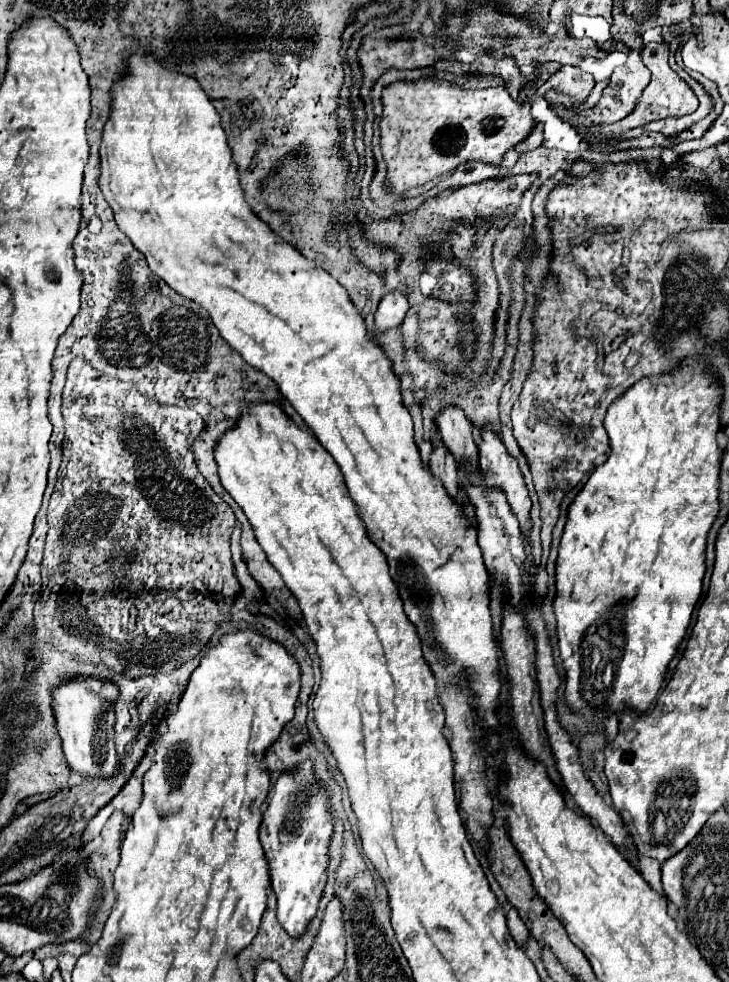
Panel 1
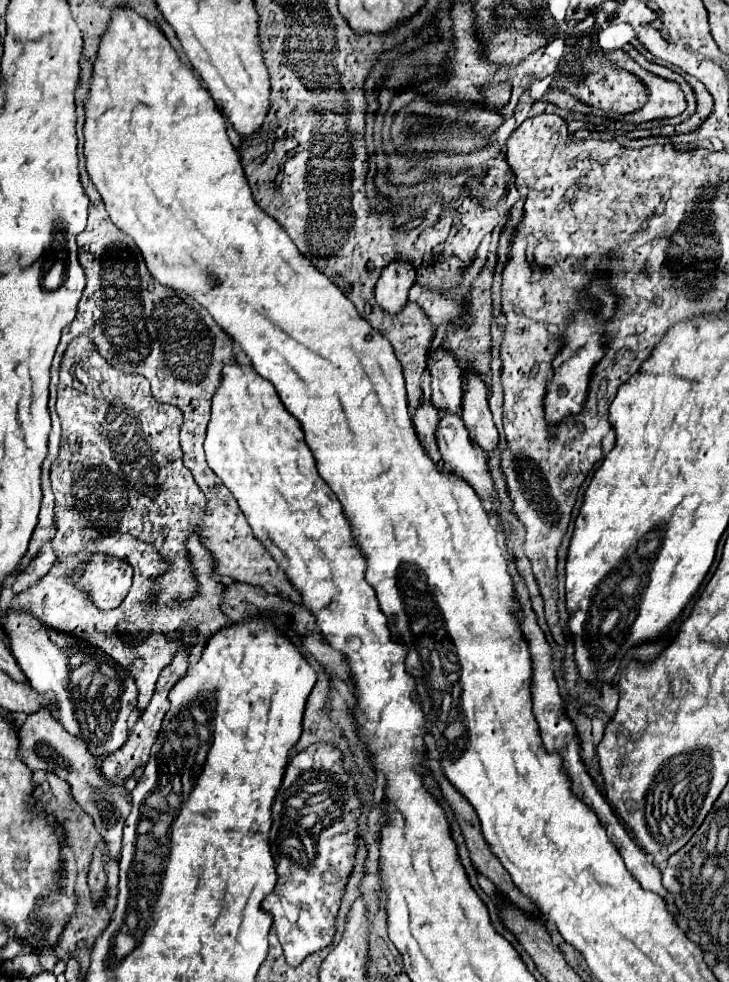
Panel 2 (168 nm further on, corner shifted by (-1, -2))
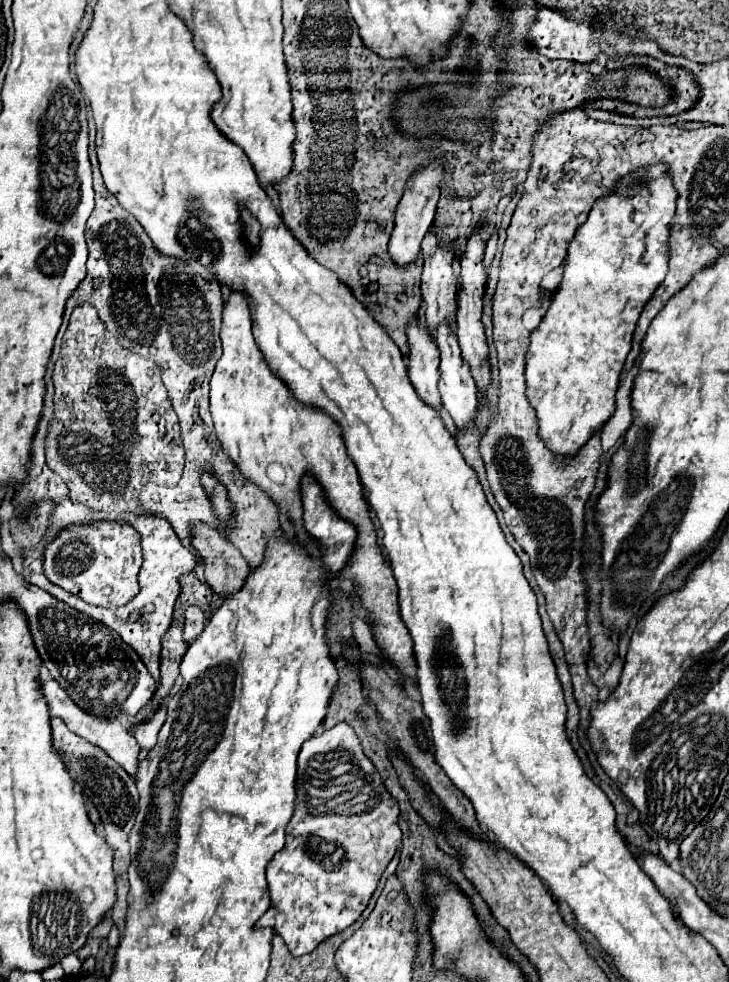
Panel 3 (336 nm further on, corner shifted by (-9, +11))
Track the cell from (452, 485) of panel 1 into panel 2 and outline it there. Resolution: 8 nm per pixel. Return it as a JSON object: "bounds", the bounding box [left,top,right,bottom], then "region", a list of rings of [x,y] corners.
{"bounds":[414,401,444,469],"region":[[[422,401],[420,407],[414,413],[414,427],[418,433],[418,439],[424,447],[424,451],[430,455],[432,461],[438,463],[438,467],[442,469],[444,461],[440,459],[440,451],[436,447],[436,421],[440,421],[438,411],[434,409],[434,405],[430,401]]]}

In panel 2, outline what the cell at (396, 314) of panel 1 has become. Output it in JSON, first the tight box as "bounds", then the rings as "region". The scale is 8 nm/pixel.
{"bounds":[374,261,416,313],"region":[[[404,261],[390,263],[388,267],[384,267],[374,289],[378,305],[384,307],[384,311],[388,313],[402,311],[408,303],[408,291],[414,285],[414,281],[416,273],[410,263]]]}

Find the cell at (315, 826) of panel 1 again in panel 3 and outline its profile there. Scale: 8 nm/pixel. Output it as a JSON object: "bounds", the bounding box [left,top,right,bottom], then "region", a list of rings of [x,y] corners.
{"bounds":[256,722,402,956],"region":[[[344,722],[302,744],[296,792],[296,810],[286,826],[286,844],[272,858],[266,870],[272,904],[256,926],[272,928],[274,934],[284,938],[292,956],[302,956],[312,952],[328,936],[334,936],[354,924],[364,912],[378,888],[382,872],[402,840],[402,830],[398,826],[398,802],[386,790],[374,764],[364,754],[356,732]]]}

